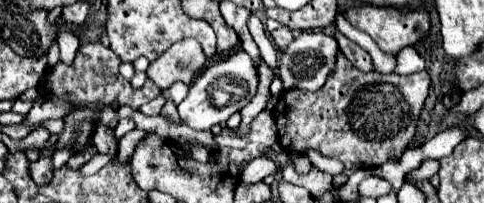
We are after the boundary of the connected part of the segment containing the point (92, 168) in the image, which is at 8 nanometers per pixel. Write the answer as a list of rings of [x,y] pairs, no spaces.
[[[96,154],[96,156],[86,164],[86,166],[80,168],[80,172],[86,174],[86,176],[88,176],[88,174],[96,174],[100,168],[108,166],[108,162],[112,162],[114,156],[116,156],[116,154]]]

